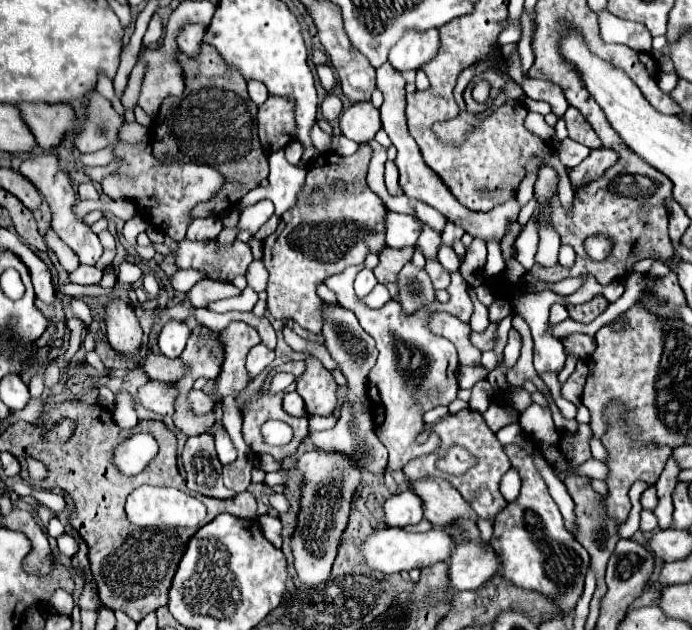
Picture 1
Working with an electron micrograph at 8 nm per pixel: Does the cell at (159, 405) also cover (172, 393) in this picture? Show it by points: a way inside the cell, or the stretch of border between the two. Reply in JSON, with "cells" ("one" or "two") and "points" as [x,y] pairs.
{"cells":"one","points":[[165,398]]}

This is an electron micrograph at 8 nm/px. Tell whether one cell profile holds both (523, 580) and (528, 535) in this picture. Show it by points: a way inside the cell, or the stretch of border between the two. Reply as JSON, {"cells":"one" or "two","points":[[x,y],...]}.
{"cells":"one","points":[[522,558]]}

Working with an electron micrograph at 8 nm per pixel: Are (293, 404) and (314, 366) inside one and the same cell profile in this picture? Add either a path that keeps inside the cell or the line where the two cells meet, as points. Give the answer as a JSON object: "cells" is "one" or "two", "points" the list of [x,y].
{"cells":"two","points":[[296,390],[298,391],[298,394],[302,396],[307,408],[307,413],[309,415]]}

